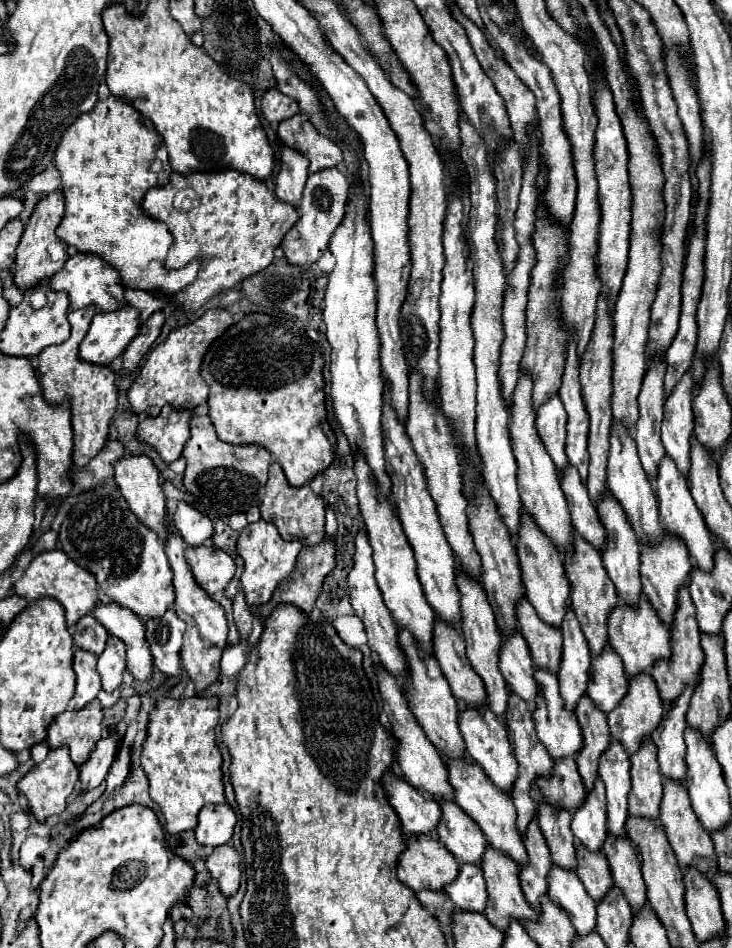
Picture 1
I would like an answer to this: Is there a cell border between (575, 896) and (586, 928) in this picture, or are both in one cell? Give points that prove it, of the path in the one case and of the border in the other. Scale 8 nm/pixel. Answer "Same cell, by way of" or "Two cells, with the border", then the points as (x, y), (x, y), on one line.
Same cell, by way of (583, 925)

